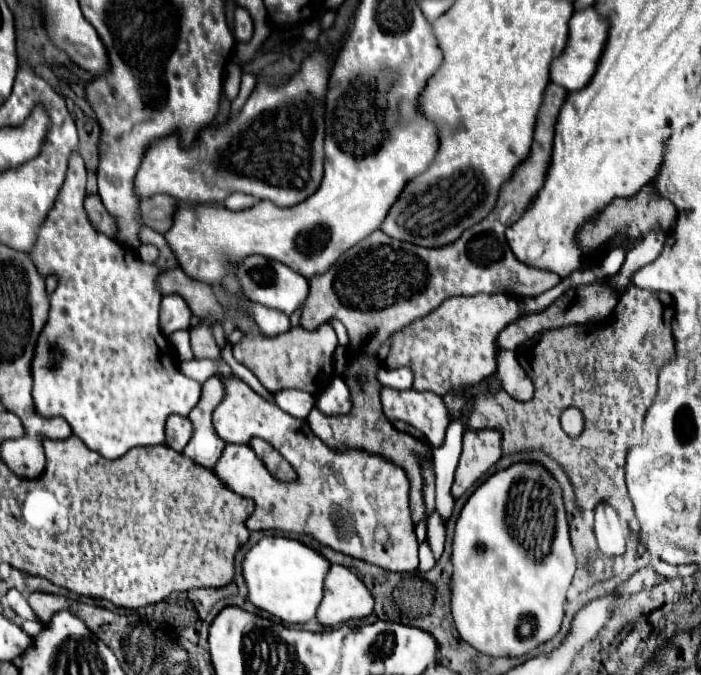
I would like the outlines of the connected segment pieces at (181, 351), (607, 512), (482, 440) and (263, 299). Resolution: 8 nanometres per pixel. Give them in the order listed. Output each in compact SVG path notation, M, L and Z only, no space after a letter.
M188 329L172 333L172 335L168 337L168 341L170 341L170 345L174 347L176 357L178 357L180 361L188 361L188 359L192 359L192 349L190 349L190 333L188 333Z
M600 503L594 511L594 531L596 541L604 557L618 559L626 551L626 531L622 529L622 521L616 511L608 503Z
M466 431L462 441L462 455L452 485L454 499L464 495L502 455L498 431Z
M250 255L242 261L242 265L238 267L238 281L242 283L242 289L248 295L248 299L264 307L278 309L286 315L292 315L296 309L300 309L308 297L308 281L300 273L292 271L280 261L272 261L262 255Z

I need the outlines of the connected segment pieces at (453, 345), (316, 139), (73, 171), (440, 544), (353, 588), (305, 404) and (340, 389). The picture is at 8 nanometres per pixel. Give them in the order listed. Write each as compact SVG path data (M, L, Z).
M506 295L450 297L430 315L392 333L378 349L384 367L410 367L416 391L446 395L450 389L476 385L496 371L496 337L512 321L522 317L516 299Z
M316 51L304 59L300 71L292 75L288 83L280 87L258 83L236 119L228 119L226 125L216 131L212 127L204 129L190 149L182 149L178 137L166 137L150 145L134 179L138 199L166 193L182 203L204 205L224 203L224 199L236 191L252 195L258 201L268 199L278 207L294 207L308 199L320 187L324 173L324 97L330 63L322 51Z
M78 153L70 155L66 183L56 205L46 215L36 233L36 243L28 251L40 275L56 275L58 287L50 296L50 319L38 339L34 355L36 409L44 417L64 417L72 433L90 449L106 459L118 459L132 447L162 445L168 415L188 415L200 399L202 385L176 371L166 337L160 333L159 312L162 293L156 287L160 269L144 263L138 255L118 241L98 233L84 209L86 169Z
M432 513L428 517L428 529L426 529L426 541L430 545L430 551L434 555L434 559L438 561L442 551L444 551L444 539L446 539L446 527L440 521L438 513Z
M330 565L324 579L324 595L316 611L316 621L324 627L334 627L370 613L372 595L366 585L346 567Z
M282 390L273 394L276 404L286 413L306 418L314 406L312 396L300 390Z
M340 377L332 379L330 385L326 387L326 391L316 399L316 407L322 413L330 413L330 415L350 413L352 401L350 401L350 391L348 391L346 383Z

